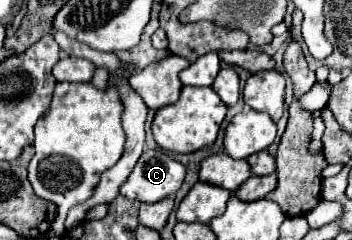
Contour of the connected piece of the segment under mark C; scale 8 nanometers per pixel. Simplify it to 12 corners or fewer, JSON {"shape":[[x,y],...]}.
{"shape":[[145,148],[119,194],[159,202],[175,194],[185,166]]}

